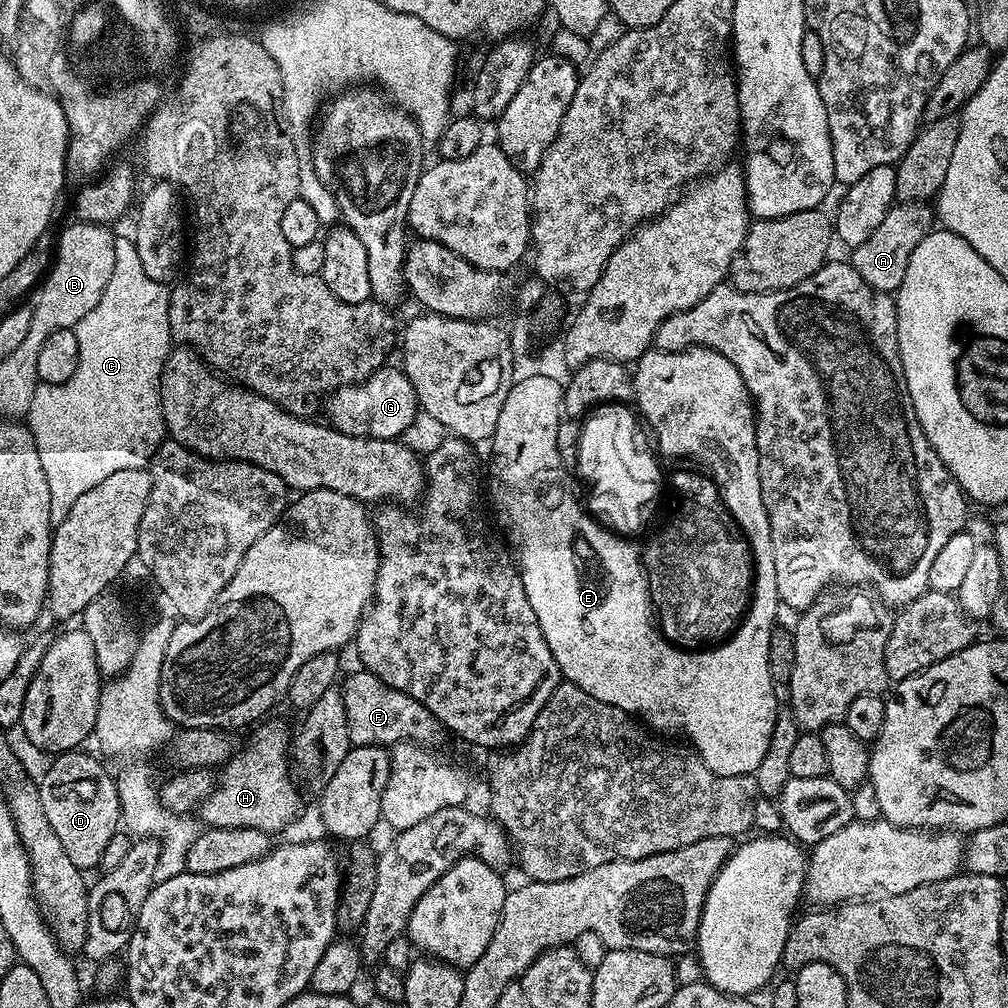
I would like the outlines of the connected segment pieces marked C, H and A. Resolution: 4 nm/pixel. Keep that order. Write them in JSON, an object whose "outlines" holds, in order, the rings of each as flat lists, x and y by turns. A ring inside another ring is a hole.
{"outlines":[[[116,237,114,246,114,269,103,291,102,298,94,306,89,314,76,324,74,329,75,337,78,338,78,370,66,381,65,384,37,384,34,390,34,402,30,402,30,410,26,417,26,423,34,442,38,446,38,458,42,458,42,470,46,474,46,482,50,486,50,522,53,526,60,524,66,514,70,514,70,506,78,502,86,490,93,486,98,486,105,478,110,478,110,474,118,474,118,470,138,470,148,468,152,462,152,456,160,449,161,444,166,439,166,429,164,426,164,415,162,414,162,402,160,401,161,376,165,366,165,360,172,349,171,332,169,330,169,289,152,280,139,261,138,250,135,241,131,238]],[[261,723,255,729,257,732,253,734,252,740,245,742,241,752,240,749,233,751,232,757,219,769,215,788,200,803,198,816,201,816,199,819,207,827,249,828,250,830,262,830,269,834,277,834,276,832,290,827,295,822,296,815,300,812,301,789,297,787,290,775,290,736,287,731,284,733,282,729,275,728,272,724,263,724]],[[900,202,888,211,886,218,878,225,878,230,866,238,857,248,851,249,850,263,858,274,862,274,862,282,866,282,874,290,895,294,902,286,902,278,906,278,906,266,910,266,910,254,922,238,933,231,934,212,924,202]]]}

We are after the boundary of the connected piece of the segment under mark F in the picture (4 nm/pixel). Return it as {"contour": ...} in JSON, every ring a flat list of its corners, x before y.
{"contour":[[359,670,353,676,345,675,342,680,342,695,346,706,346,722,350,730,353,745,378,744,391,746,401,744,404,740,427,745,428,740,442,732,442,725,436,721,434,714,422,706,422,702,414,702,410,694,402,690,394,690,382,682,374,673]]}

